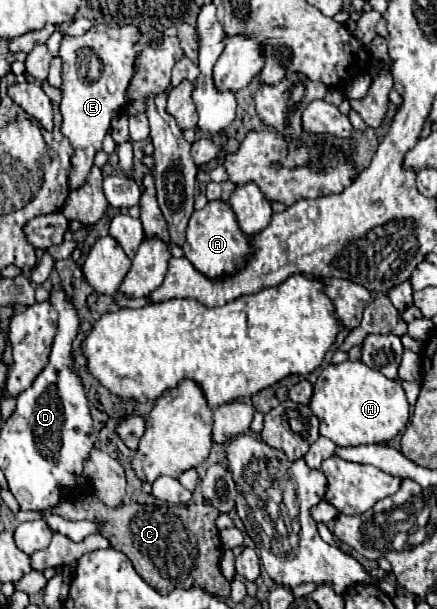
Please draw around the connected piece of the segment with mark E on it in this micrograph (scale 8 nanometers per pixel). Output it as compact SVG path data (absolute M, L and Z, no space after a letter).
M94 24L84 36L64 36L62 46L60 46L60 58L62 58L62 134L70 140L74 148L74 158L72 158L72 172L70 172L70 188L76 190L82 186L86 180L86 174L94 166L94 154L102 148L102 140L110 130L112 118L122 114L122 106L126 104L126 94L128 94L128 84L130 78L134 76L134 60L136 60L136 50L134 42L138 40L138 30L134 26L124 26L124 28L110 28L106 24Z

